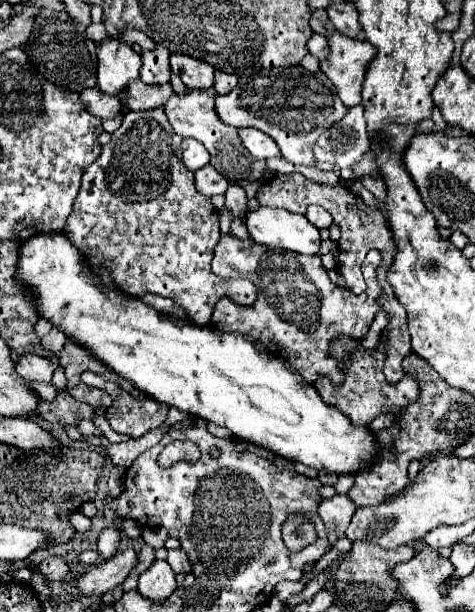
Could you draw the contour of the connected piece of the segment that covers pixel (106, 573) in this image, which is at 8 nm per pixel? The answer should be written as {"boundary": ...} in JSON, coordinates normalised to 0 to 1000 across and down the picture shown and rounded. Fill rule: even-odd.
{"boundary":[[[261,899],[240,905],[236,912],[189,925],[177,938],[160,944],[160,964],[168,974],[219,971],[261,951],[269,935],[286,925],[286,902]]]}

